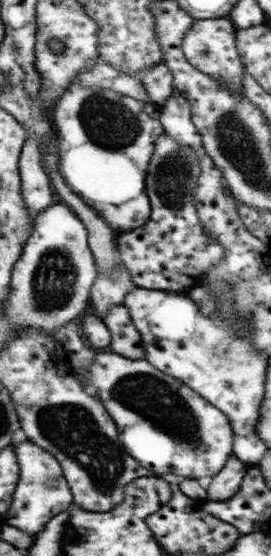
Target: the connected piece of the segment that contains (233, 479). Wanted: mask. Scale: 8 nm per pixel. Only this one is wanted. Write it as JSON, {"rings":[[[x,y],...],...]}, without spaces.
{"rings":[[[230,456],[224,469],[212,477],[205,500],[222,502],[232,498],[240,490],[243,476],[244,467],[237,463],[235,456]]]}

